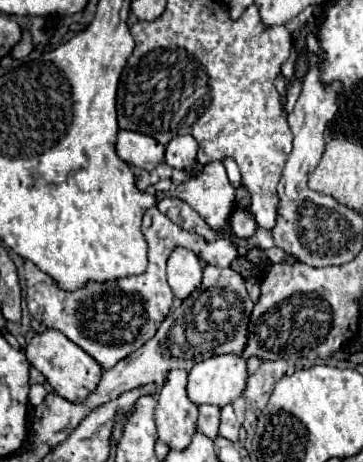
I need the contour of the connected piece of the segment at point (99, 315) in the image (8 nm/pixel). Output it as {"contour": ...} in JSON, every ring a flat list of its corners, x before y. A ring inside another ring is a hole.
{"contour":[[157,207,145,211,143,215,143,235,149,245,149,265,145,273,133,277,119,277,105,283,85,283,77,291,61,289,53,277,37,269,31,261,25,261,25,285,27,285,27,307,29,313,49,329,59,329,85,353,89,353,105,371,111,369,117,361,135,353,145,345,173,306,174,295,165,279,165,263,175,247,193,251,197,257,205,259,207,265,229,267,237,257,237,249,227,241,219,239,207,243,201,235,189,233,169,221],[111,317,111,323,109,319]]}

